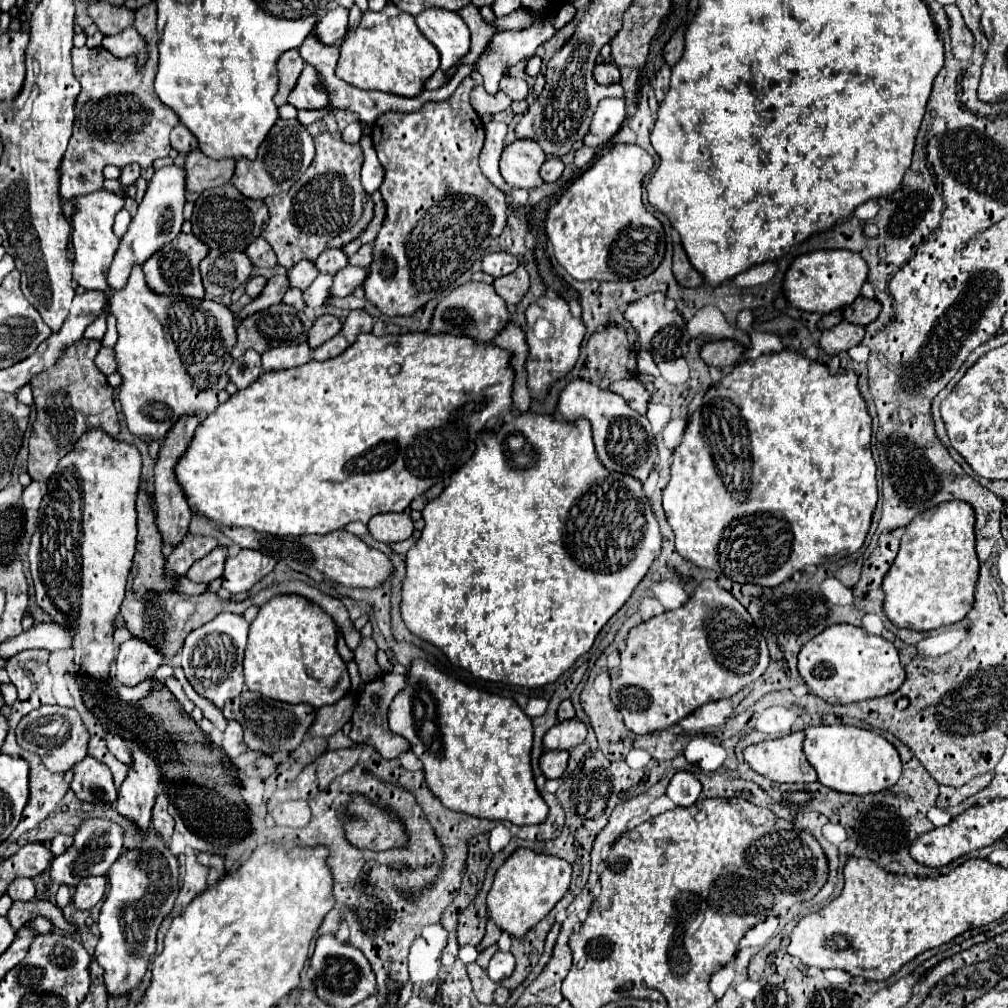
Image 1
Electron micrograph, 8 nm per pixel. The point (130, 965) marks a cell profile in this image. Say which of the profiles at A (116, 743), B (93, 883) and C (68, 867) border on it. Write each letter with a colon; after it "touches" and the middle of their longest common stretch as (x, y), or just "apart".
A: apart
B: touches (105, 887)
C: touches (112, 864)

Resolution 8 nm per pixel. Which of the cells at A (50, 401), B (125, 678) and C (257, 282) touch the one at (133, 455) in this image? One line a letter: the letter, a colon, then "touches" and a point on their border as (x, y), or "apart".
A: touches (77, 441)
B: touches (113, 661)
C: apart

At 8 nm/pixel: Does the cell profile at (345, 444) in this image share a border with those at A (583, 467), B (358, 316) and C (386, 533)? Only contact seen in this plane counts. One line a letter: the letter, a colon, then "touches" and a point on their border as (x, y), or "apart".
A: touches (469, 457)
B: touches (359, 335)
C: touches (384, 512)

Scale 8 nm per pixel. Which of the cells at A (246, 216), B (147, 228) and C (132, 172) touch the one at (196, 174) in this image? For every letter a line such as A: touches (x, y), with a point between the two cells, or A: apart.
A: touches (213, 187)
B: touches (185, 180)
C: apart

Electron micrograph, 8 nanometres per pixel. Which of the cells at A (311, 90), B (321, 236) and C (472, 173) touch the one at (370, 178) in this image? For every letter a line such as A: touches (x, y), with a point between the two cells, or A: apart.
A: apart
B: touches (360, 169)
C: touches (379, 161)

